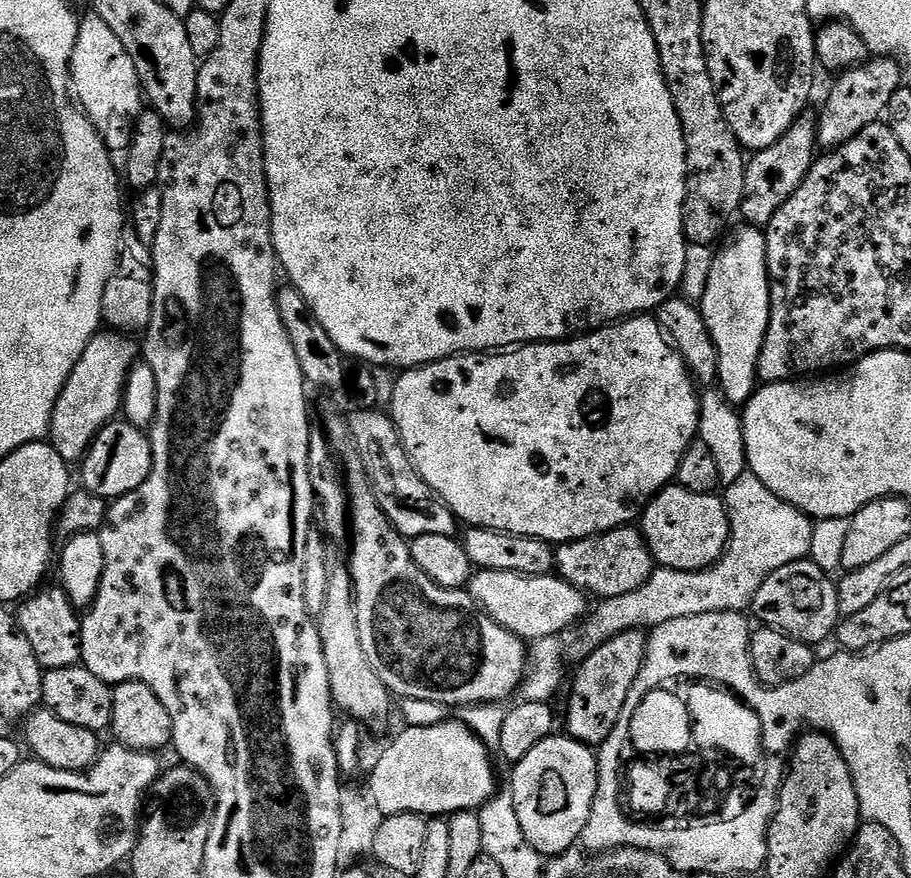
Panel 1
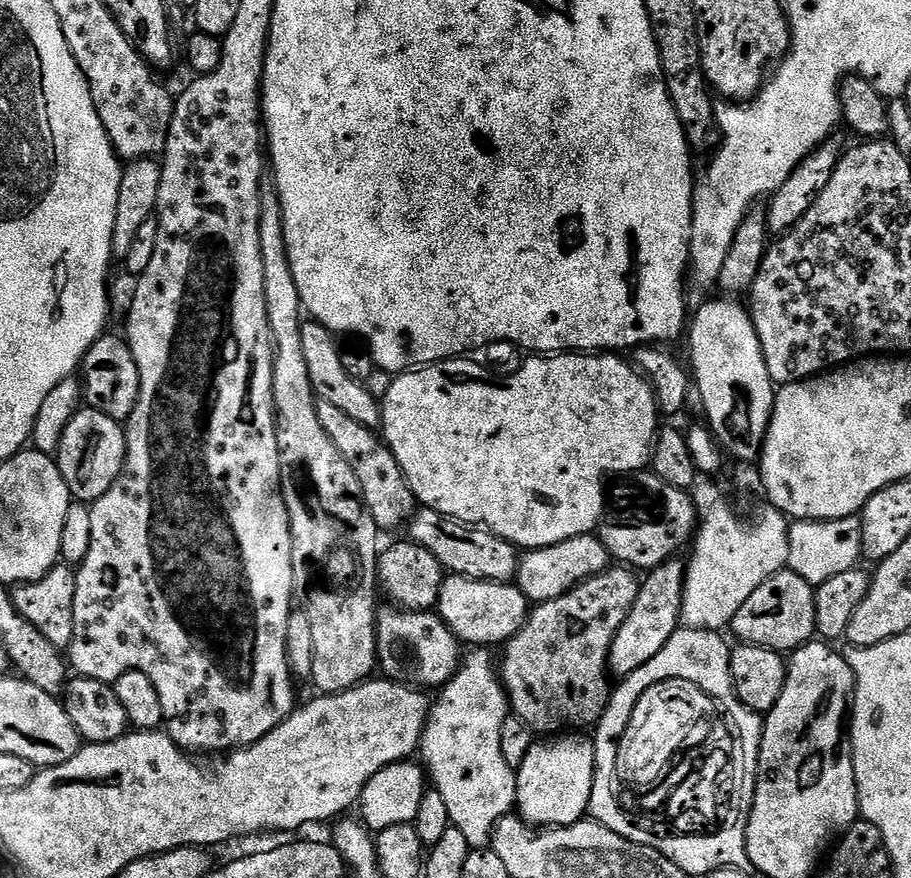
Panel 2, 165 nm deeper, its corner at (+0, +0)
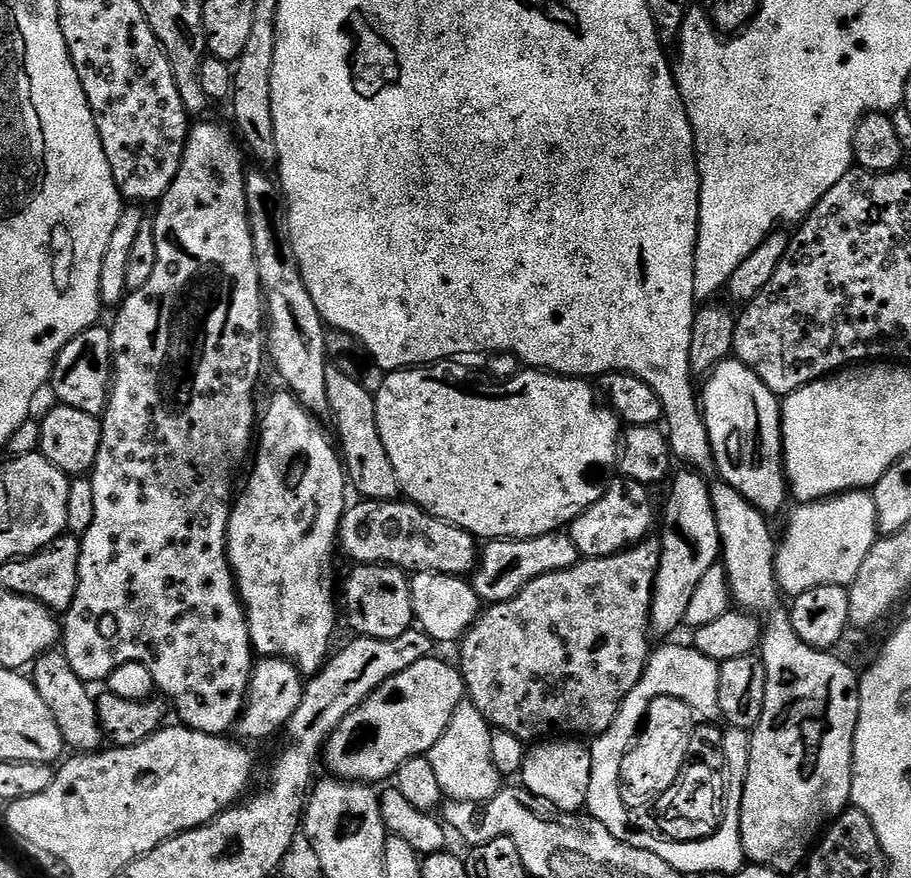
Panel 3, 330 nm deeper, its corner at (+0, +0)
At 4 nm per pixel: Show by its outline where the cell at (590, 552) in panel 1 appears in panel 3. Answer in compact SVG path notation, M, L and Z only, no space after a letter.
M563 531L535 536L529 540L494 540L483 545L478 563L471 573L470 583L485 605L501 604L514 599L536 578L572 568L580 559L580 552L574 546L571 535Z

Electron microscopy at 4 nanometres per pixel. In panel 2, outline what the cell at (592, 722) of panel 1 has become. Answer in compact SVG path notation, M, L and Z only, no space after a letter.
M673 558L651 569L645 575L648 577L643 577L638 598L626 622L622 622L622 630L618 630L608 655L608 666L613 677L623 678L638 670L638 666L646 666L646 662L650 662L650 658L654 658L654 654L658 654L658 650L662 650L662 646L666 646L677 628L681 627L685 571L685 561Z

